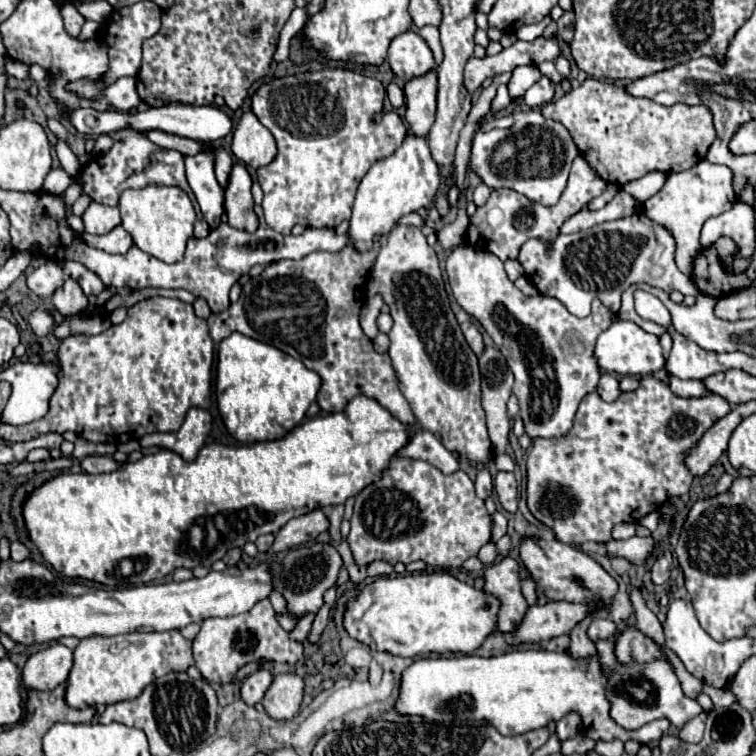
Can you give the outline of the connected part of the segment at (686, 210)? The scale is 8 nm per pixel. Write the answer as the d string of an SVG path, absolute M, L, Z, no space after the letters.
M701 161L695 167L691 167L689 171L681 171L681 173L669 173L665 187L653 195L651 199L647 199L643 203L643 213L647 217L651 217L655 223L665 225L671 235L677 241L677 251L675 251L675 261L681 273L693 277L693 259L697 259L697 255L701 253L701 243L699 243L699 235L701 235L701 227L709 217L715 217L727 209L733 207L735 203L735 193L731 187L731 171L725 165L713 165L709 161Z

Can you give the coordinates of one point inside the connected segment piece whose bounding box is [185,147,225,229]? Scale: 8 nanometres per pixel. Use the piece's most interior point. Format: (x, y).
(200, 174)

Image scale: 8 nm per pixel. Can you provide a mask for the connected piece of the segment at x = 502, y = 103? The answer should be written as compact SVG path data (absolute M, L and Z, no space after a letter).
M499 85L499 87L497 87L497 97L495 97L491 109L493 109L493 111L497 111L497 109L505 109L509 103L511 103L511 99L509 99L507 85Z

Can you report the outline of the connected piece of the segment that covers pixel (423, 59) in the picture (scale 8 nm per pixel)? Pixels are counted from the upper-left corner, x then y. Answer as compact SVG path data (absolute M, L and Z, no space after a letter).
M405 31L397 35L389 45L387 59L393 73L403 81L425 75L435 65L431 49L415 31Z

